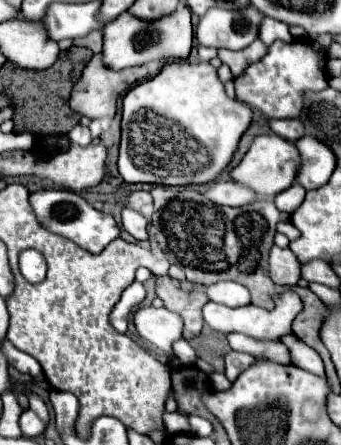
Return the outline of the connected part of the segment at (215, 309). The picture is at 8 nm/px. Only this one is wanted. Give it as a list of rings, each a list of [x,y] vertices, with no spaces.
[[[288,291],[286,293],[286,303],[284,307],[276,307],[272,311],[266,311],[262,307],[256,307],[256,305],[244,305],[244,307],[226,307],[226,305],[220,305],[220,303],[214,303],[214,301],[208,301],[202,309],[204,313],[204,321],[212,327],[212,329],[228,334],[231,332],[243,333],[244,335],[250,335],[252,338],[262,341],[279,341],[280,337],[290,334],[290,327],[292,327],[292,321],[294,317],[300,313],[302,309],[302,301],[296,293]]]

